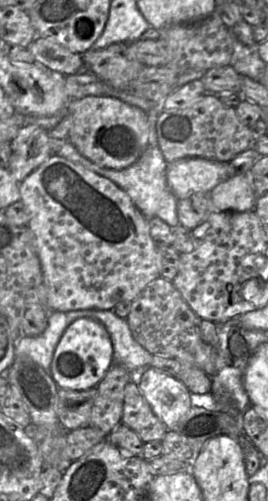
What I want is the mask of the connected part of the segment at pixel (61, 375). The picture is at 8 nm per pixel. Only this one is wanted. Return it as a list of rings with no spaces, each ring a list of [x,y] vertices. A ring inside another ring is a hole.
[[[89,317],[77,318],[64,331],[55,349],[50,375],[59,388],[88,390],[96,387],[113,365],[113,344],[105,326]]]

